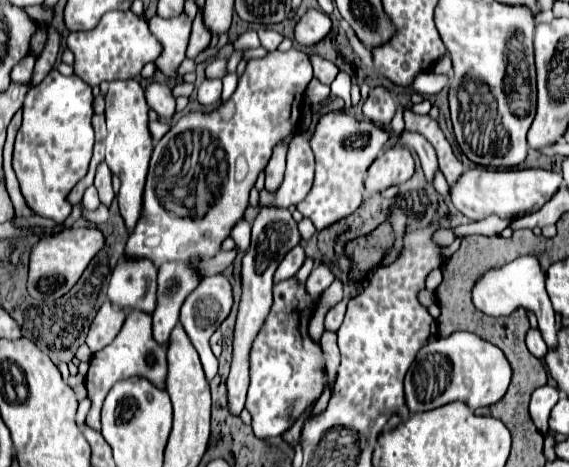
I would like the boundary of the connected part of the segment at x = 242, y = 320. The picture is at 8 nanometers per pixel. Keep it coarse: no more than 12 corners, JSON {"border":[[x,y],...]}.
{"border":[[265,205],[241,261],[229,413],[249,387],[249,345],[265,321],[273,273],[299,245],[289,209]]}

